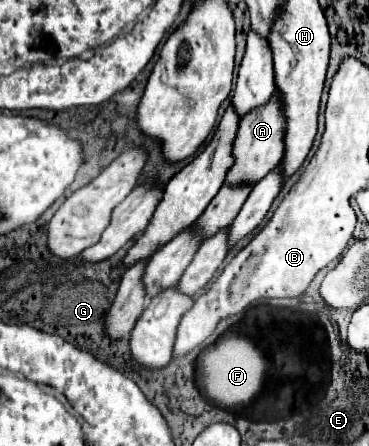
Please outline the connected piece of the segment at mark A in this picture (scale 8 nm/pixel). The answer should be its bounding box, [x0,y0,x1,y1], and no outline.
[226,88,286,184]

